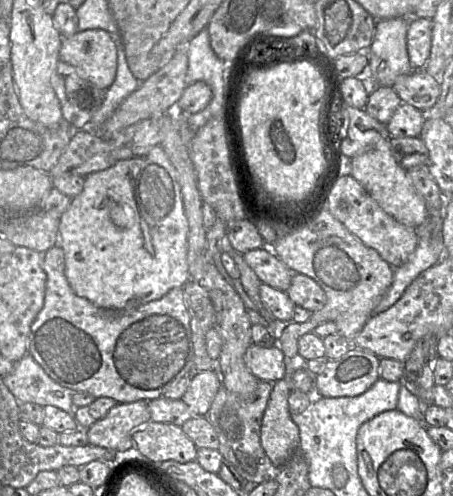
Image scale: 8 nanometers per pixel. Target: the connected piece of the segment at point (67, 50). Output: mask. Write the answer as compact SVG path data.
M88 29L63 38L59 60L73 66L78 74L98 88L107 90L117 69L114 37L102 29Z

